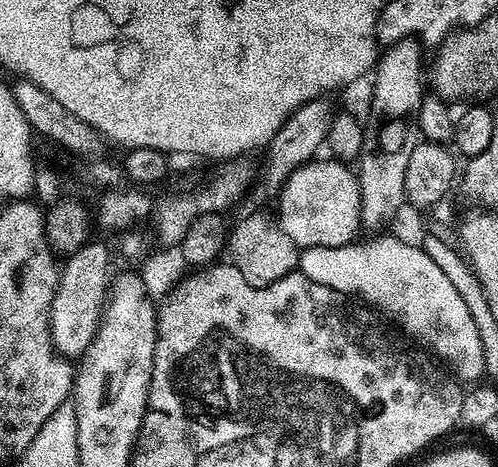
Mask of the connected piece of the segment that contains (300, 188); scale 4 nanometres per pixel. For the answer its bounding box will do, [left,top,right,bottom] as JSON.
[276,156,362,248]

